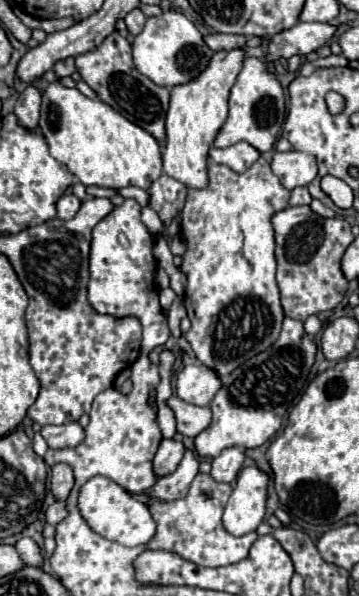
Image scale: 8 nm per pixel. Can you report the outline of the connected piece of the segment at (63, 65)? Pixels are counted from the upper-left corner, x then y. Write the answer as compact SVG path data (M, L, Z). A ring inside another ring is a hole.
M68 57L68 59L58 61L58 63L54 65L54 73L56 73L56 77L58 77L58 79L62 79L62 77L68 77L68 75L76 73L74 59L72 59L72 57Z

